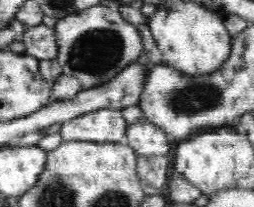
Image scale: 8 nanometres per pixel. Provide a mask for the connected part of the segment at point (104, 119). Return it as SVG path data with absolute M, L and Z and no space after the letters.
M102 109L62 123L60 132L64 141L121 143L128 128L122 110Z

